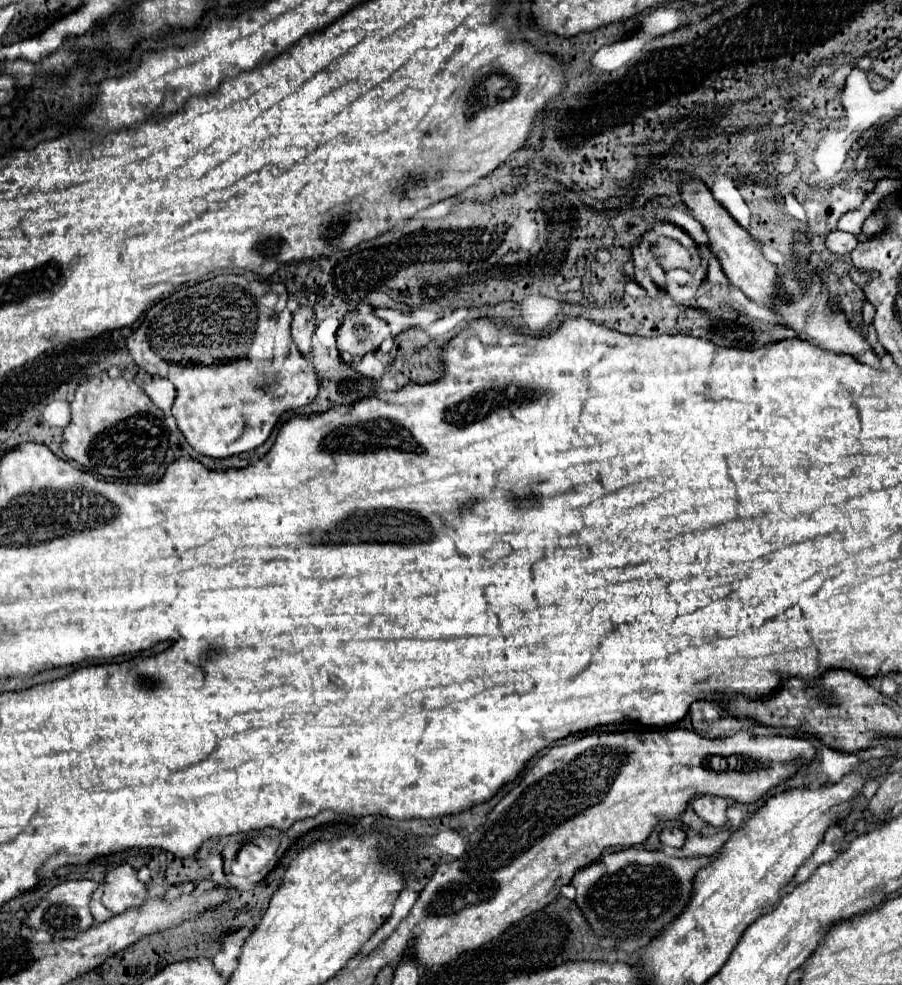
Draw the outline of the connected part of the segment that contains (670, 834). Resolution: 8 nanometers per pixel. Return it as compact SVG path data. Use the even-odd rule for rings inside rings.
M665 828L663 832L661 832L661 842L665 844L665 846L673 846L673 848L683 848L683 844L685 844L685 832L683 830L679 830L679 828Z

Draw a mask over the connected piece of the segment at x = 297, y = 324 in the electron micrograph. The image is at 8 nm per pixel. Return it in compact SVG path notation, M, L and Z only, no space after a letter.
M299 308L293 314L293 324L291 324L291 336L293 342L297 344L299 352L303 352L303 356L311 354L311 336L315 330L315 312L311 308Z

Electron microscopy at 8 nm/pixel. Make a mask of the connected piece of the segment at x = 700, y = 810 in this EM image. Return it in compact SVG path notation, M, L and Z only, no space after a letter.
M699 796L691 802L691 808L711 826L725 826L727 824L727 800L717 796Z

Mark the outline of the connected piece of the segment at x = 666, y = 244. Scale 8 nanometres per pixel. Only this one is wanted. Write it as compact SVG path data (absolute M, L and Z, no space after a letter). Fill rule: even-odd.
M659 238L657 246L651 246L651 252L655 254L663 270L673 270L679 266L685 266L685 270L695 270L699 266L699 258L691 256L691 250L669 238Z

